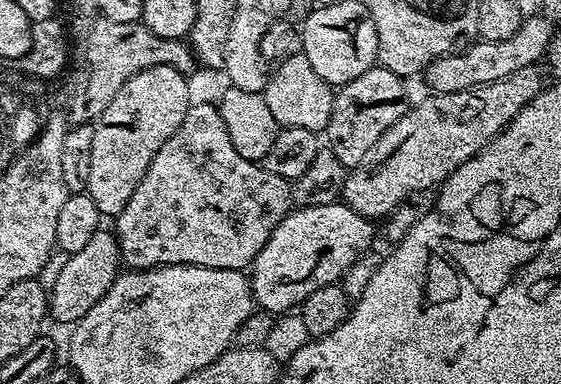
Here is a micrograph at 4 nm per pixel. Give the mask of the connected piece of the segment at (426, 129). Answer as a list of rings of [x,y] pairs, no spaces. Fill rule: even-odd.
[[[536,65],[526,66],[501,80],[465,88],[461,92],[428,93],[426,95],[428,98],[421,99],[416,106],[414,103],[407,109],[405,116],[401,116],[401,120],[397,120],[397,124],[390,126],[381,136],[381,140],[377,140],[375,150],[379,152],[387,150],[387,155],[384,158],[372,157],[348,173],[343,185],[342,201],[361,216],[372,220],[383,220],[398,205],[408,201],[413,196],[410,194],[415,194],[418,190],[434,191],[456,168],[465,164],[465,160],[479,153],[487,143],[501,134],[504,126],[508,126],[515,119],[517,112],[521,112],[525,104],[532,102],[545,89],[545,81],[543,82],[538,70]]]

